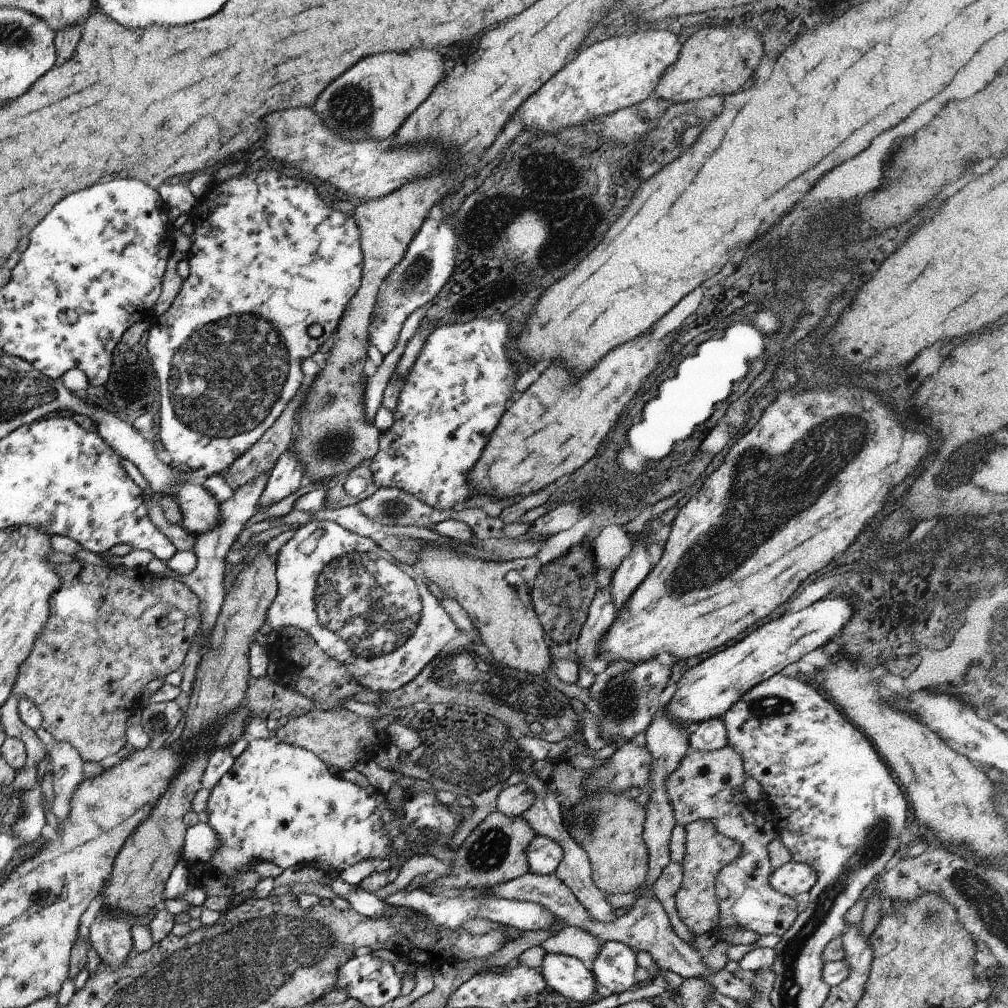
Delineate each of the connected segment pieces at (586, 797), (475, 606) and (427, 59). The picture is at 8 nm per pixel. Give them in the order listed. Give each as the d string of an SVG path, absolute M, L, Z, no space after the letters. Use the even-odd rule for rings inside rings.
M563 759L554 762L548 781L554 786L554 792L559 799L563 828L585 851L587 860L589 860L591 880L595 884L595 888L598 888L607 896L637 891L637 888L645 880L649 858L642 839L645 808L643 808L643 805L637 804L634 799L625 798L623 794L613 794L613 792L607 792L607 790L605 792L581 790L585 776L587 776L585 769L575 770Z
M421 541L414 564L423 571L426 580L436 584L443 595L453 598L467 612L470 622L479 632L481 644L488 648L497 664L543 678L553 662L530 597L540 565L536 556L483 562L463 556L453 547L433 544L433 541ZM509 570L517 571L517 580L521 580L517 586L505 580Z
M433 50L383 52L365 56L339 78L332 80L315 98L310 107L317 120L343 140L388 141L401 123L423 102L447 74L443 70L445 57Z

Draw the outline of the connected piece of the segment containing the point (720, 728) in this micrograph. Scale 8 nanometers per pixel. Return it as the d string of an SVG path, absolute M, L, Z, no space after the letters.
M722 718L705 720L688 733L689 752L709 752L727 746L725 726Z

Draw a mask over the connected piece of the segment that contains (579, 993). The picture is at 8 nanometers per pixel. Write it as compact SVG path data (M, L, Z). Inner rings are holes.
M545 952L538 971L551 991L569 1000L586 1004L598 998L593 974L573 956Z

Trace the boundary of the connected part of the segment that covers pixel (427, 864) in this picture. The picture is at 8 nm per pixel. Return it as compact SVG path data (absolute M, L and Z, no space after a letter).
M415 854L411 858L406 859L405 862L395 869L392 879L379 890L374 892L377 900L385 900L387 896L391 896L393 892L398 892L404 889L412 878L418 874L427 874L429 876L445 876L451 868L448 862L441 862L440 860L427 856L425 854Z

